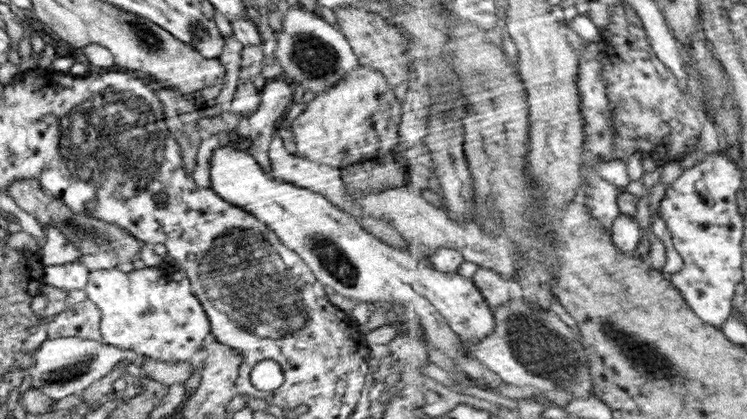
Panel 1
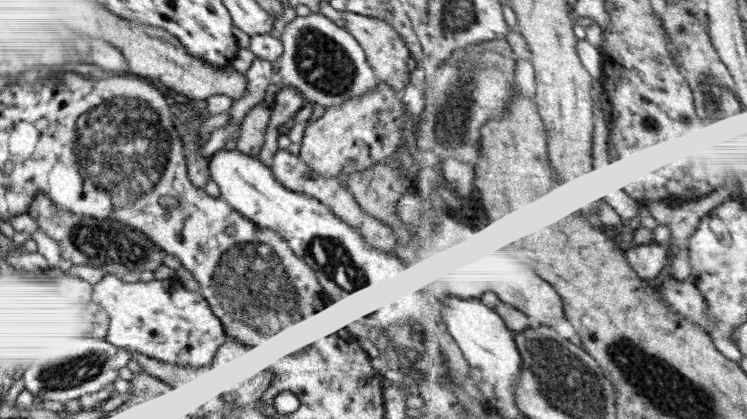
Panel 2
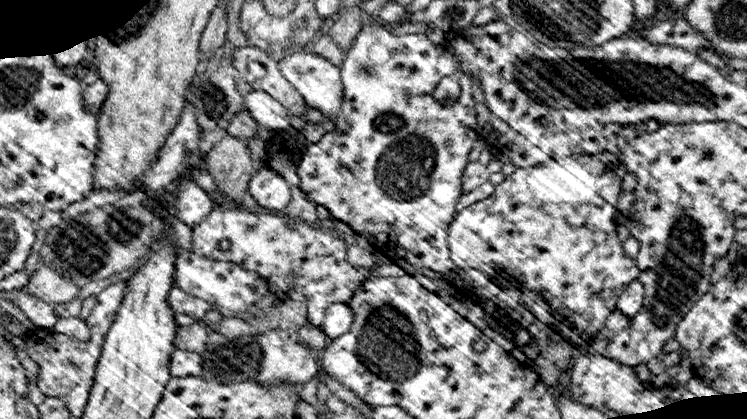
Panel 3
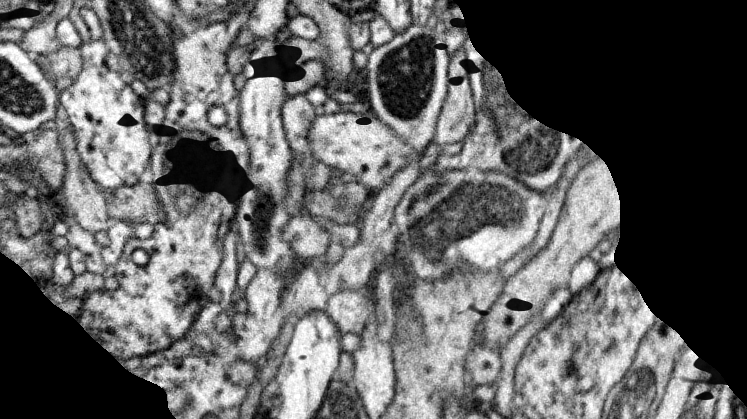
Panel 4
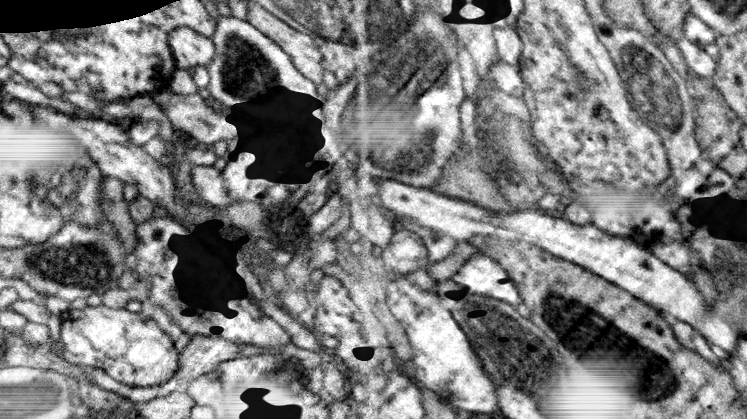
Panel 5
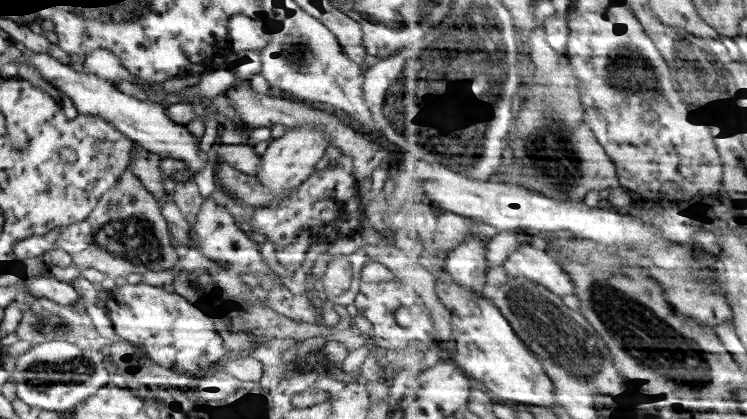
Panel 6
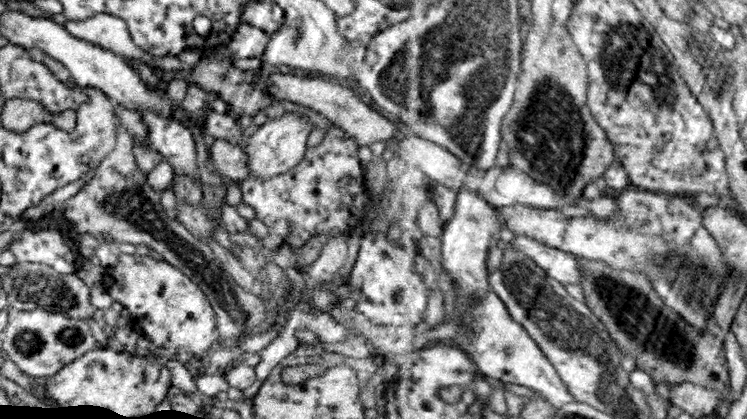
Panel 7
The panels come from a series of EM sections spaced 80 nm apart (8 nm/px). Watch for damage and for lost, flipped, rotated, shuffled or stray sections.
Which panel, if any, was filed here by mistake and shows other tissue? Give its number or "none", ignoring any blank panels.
3

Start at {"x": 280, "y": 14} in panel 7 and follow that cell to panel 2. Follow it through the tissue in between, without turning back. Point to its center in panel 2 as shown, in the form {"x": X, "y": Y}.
{"x": 246, "y": 15}

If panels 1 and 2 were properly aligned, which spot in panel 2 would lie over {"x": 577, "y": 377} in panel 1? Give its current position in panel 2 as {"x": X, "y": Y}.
{"x": 594, "y": 406}

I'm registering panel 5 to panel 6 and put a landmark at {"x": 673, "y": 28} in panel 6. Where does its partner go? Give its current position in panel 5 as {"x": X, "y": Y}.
{"x": 623, "y": 37}

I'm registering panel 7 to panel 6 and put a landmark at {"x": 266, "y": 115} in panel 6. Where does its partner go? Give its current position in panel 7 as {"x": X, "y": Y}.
{"x": 267, "y": 89}

